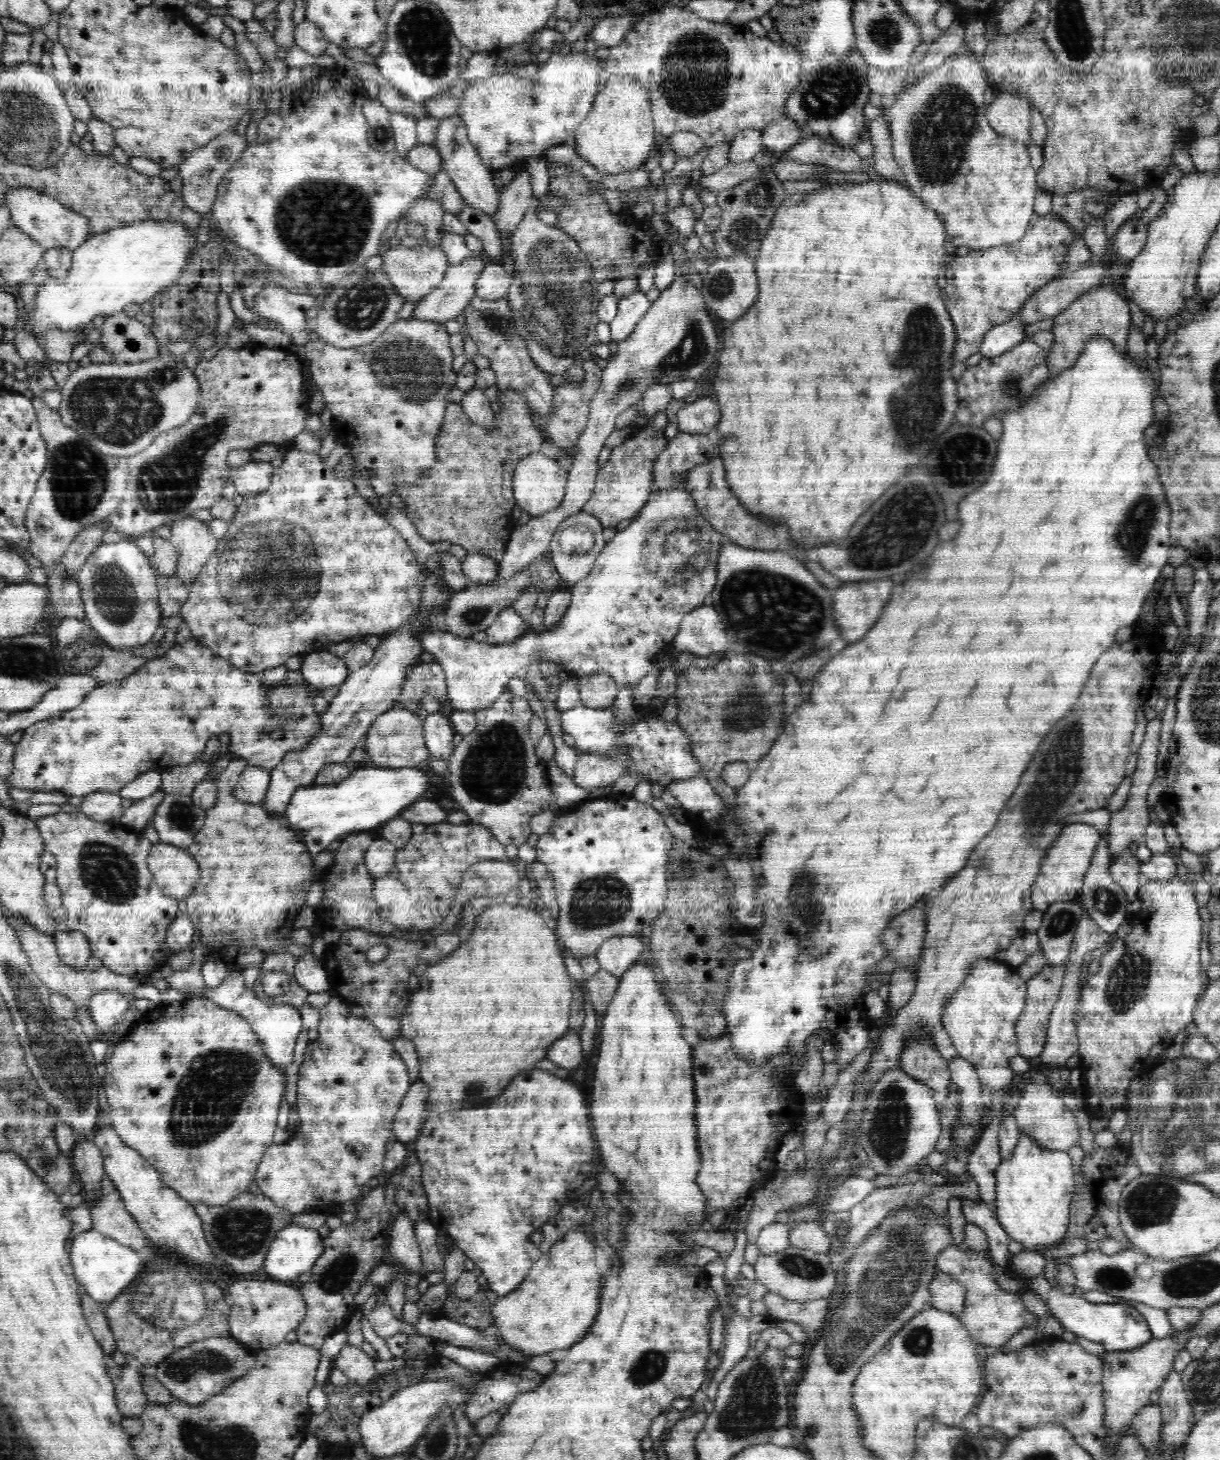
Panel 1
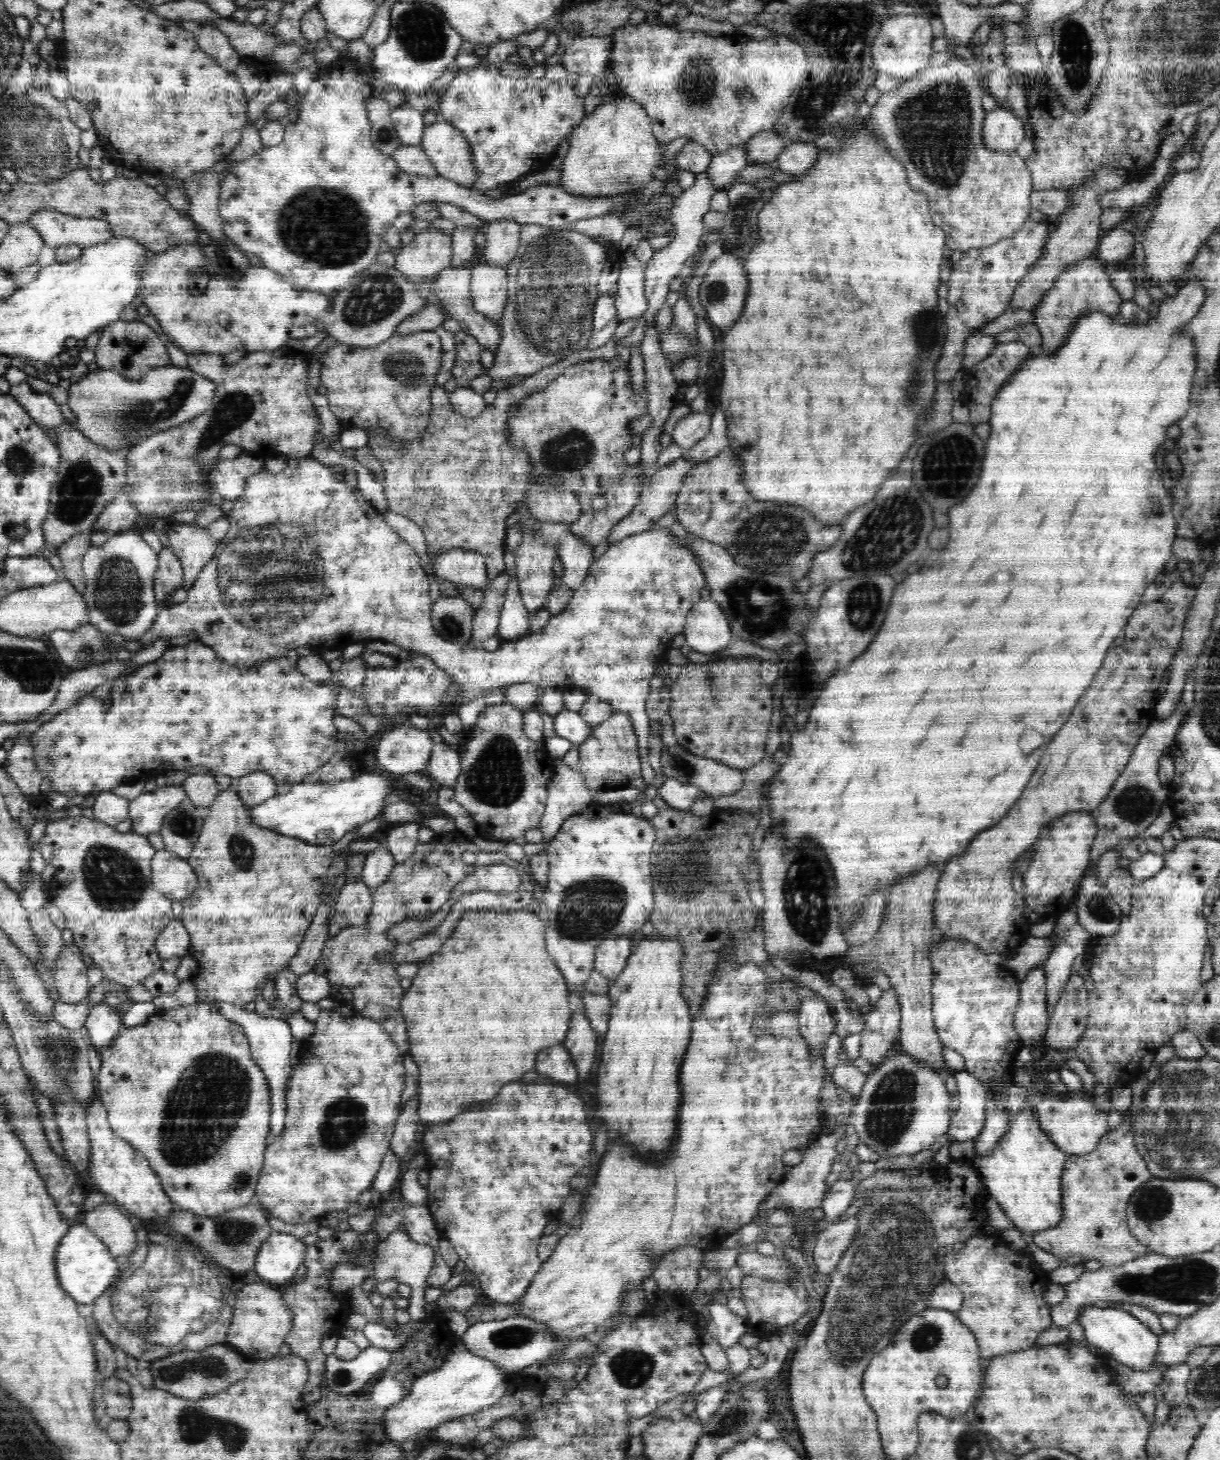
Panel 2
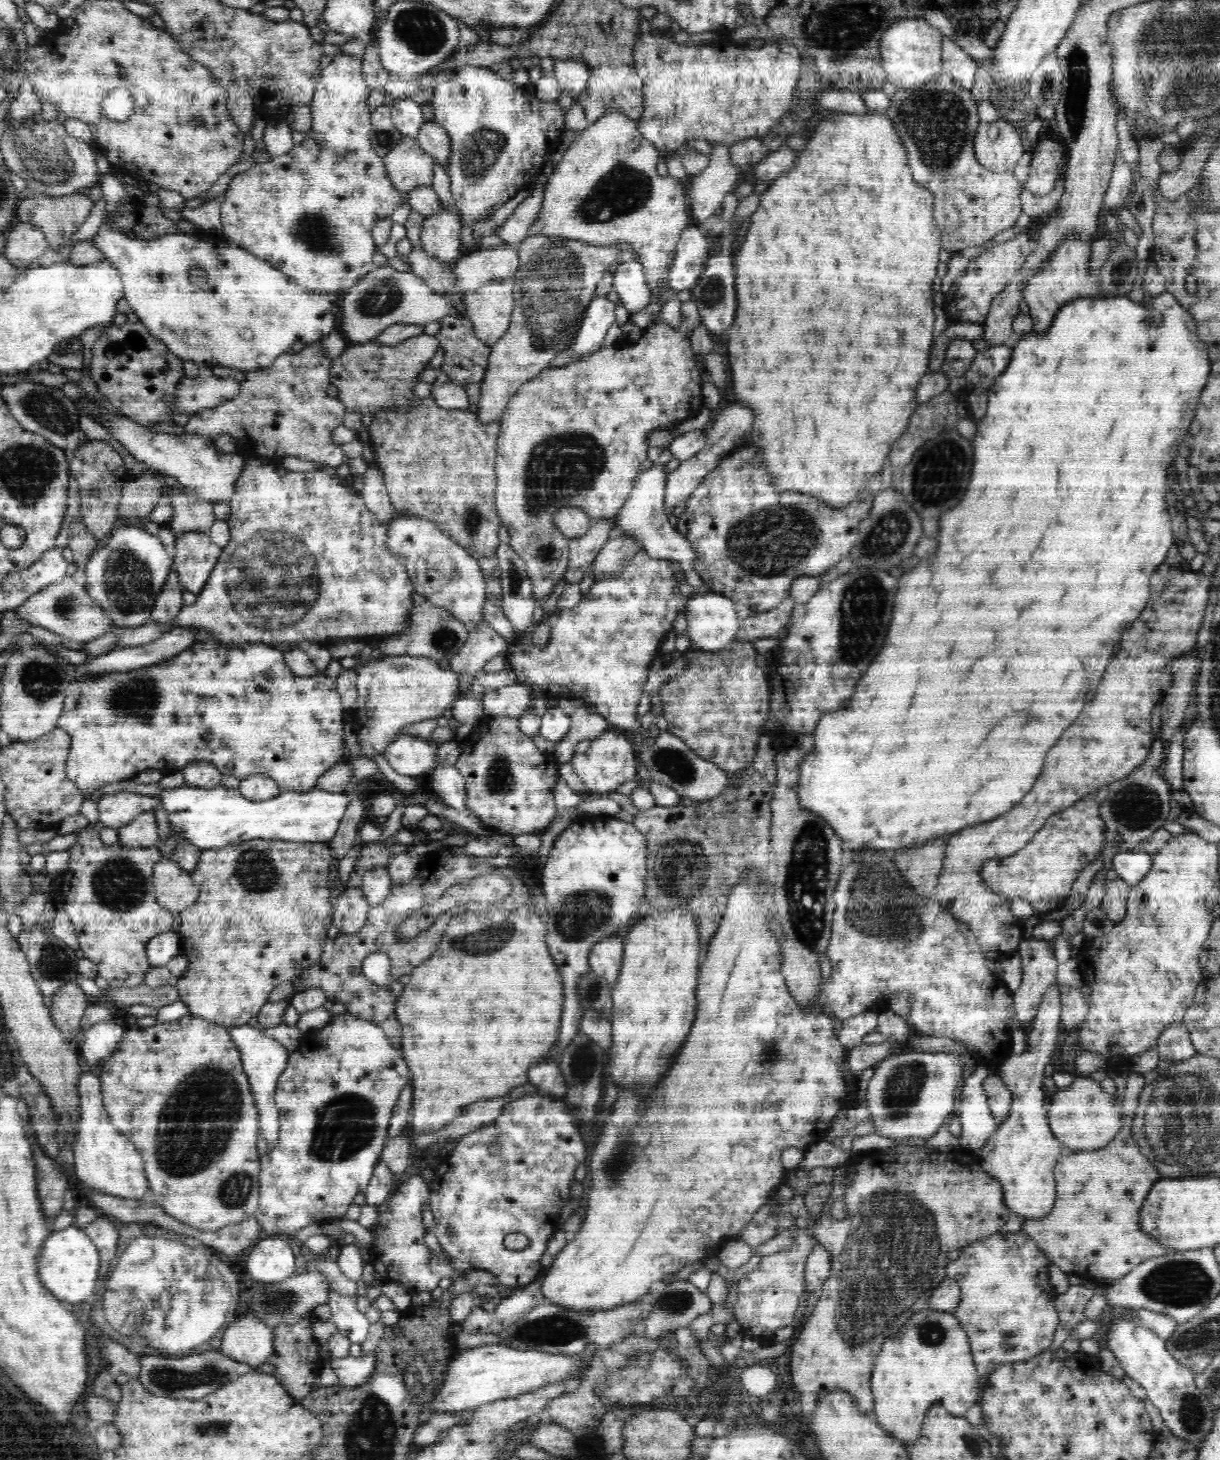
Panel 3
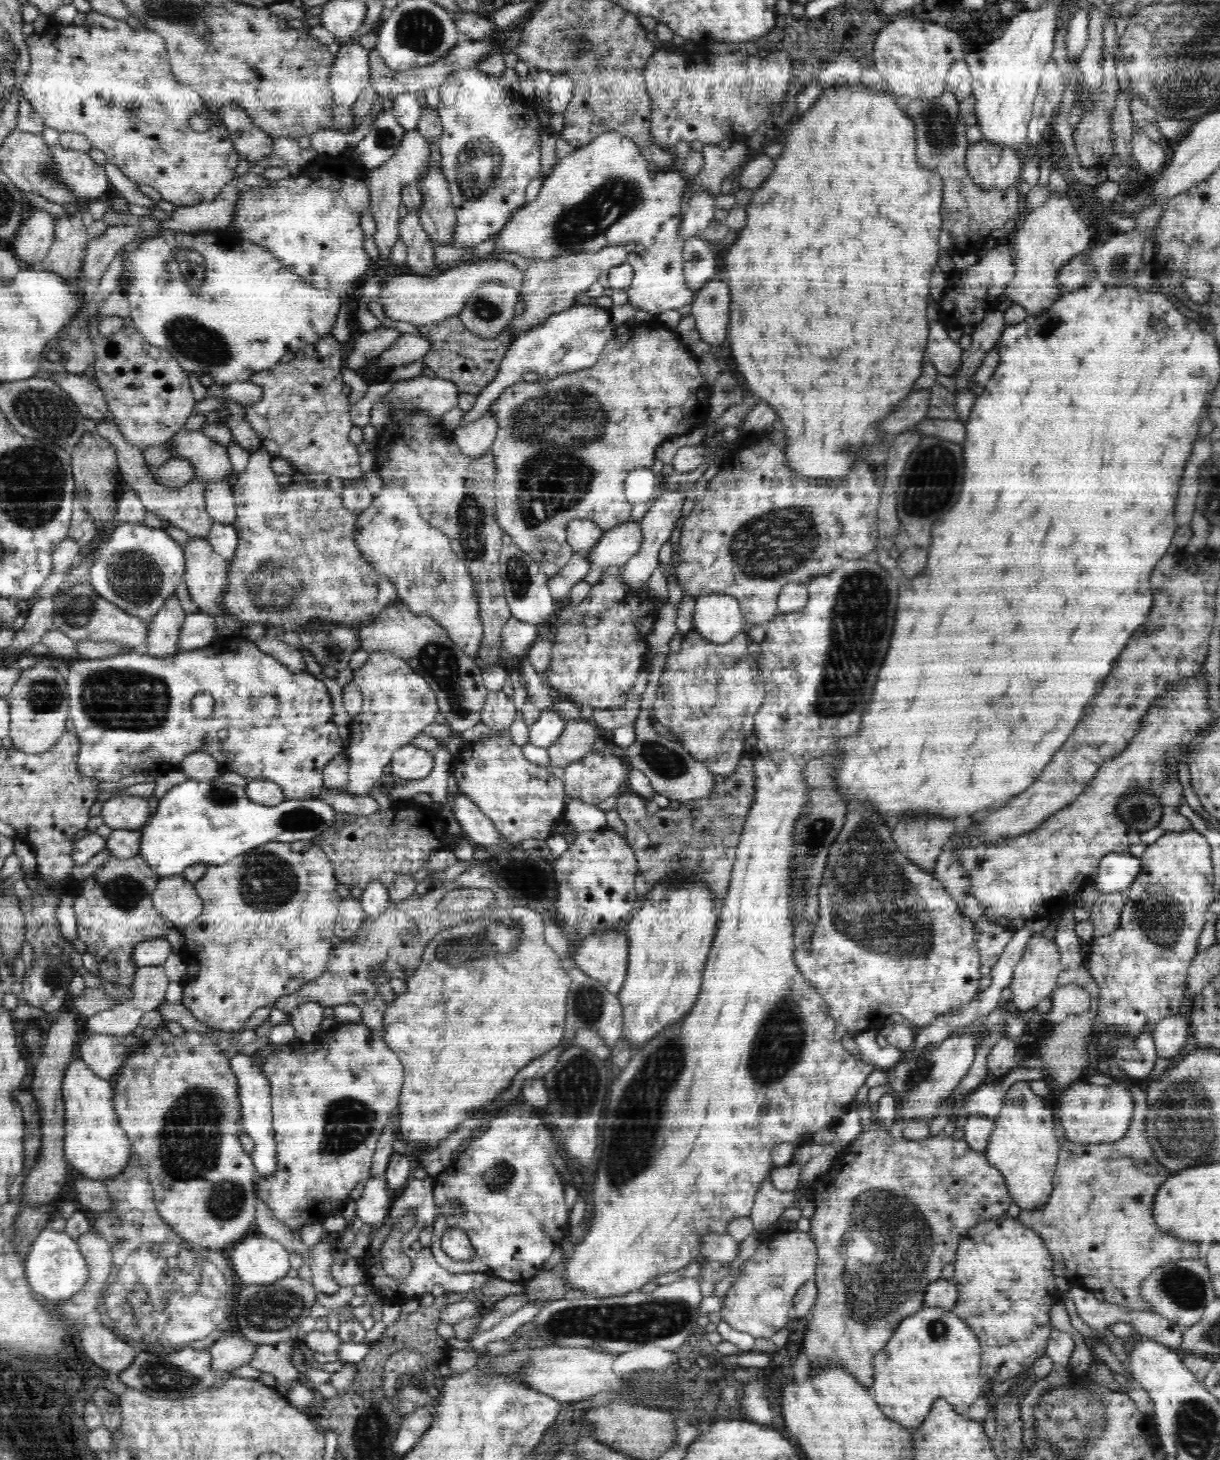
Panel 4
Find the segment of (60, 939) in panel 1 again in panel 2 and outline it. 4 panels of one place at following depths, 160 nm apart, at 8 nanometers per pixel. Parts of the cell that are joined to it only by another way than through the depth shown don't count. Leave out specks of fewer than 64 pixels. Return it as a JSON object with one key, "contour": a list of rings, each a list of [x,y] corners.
{"contour":[[[65,944],[60,958],[52,966],[57,1000],[66,1004],[85,1002],[92,986],[86,973],[88,968],[80,957],[80,949],[74,944]]]}

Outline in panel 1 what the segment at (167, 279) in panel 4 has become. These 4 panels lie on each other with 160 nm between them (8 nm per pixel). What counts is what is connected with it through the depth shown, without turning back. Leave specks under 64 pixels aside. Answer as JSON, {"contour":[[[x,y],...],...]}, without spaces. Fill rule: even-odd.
{"contour":[[[12,186],[4,194],[6,206],[11,210],[12,222],[44,250],[63,247],[76,250],[89,238],[87,220],[84,216],[68,210],[59,200],[40,193],[29,186]],[[276,284],[276,288],[264,288],[256,294],[251,312],[276,321],[281,330],[288,332],[292,343],[302,346],[309,342],[312,331],[306,329],[306,317],[316,310],[318,299]]]}

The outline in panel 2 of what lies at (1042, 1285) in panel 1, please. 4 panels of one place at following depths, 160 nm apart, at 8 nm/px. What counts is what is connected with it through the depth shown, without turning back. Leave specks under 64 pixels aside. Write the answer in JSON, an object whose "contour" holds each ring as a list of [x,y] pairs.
{"contour":[[[1087,1305],[1077,1312],[1077,1319],[1084,1328],[1086,1341],[1097,1347],[1103,1357],[1111,1357],[1134,1369],[1149,1369],[1156,1356],[1159,1335],[1123,1309],[1098,1308]]]}

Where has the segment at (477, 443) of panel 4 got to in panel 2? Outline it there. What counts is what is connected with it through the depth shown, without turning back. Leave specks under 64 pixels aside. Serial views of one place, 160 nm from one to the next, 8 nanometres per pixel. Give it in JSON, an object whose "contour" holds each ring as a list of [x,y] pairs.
{"contour":[[[524,224],[520,231],[520,245],[516,256],[505,266],[508,277],[508,300],[500,324],[500,339],[494,364],[485,373],[492,383],[514,376],[532,376],[543,368],[560,363],[570,354],[584,349],[592,341],[593,310],[599,295],[597,289],[601,272],[611,263],[605,249],[593,243],[587,235],[578,231],[555,230],[540,224]]]}

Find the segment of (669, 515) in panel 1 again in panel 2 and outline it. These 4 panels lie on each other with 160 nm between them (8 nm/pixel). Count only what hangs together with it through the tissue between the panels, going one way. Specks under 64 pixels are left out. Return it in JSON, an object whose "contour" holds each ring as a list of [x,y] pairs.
{"contour":[[[288,457],[287,467],[281,472],[264,472],[257,476],[249,476],[246,481],[244,492],[232,501],[232,510],[226,516],[230,523],[228,534],[219,541],[216,548],[216,554],[204,565],[202,572],[196,578],[194,585],[188,589],[187,600],[168,608],[161,608],[159,615],[156,616],[156,622],[150,630],[150,634],[157,634],[161,638],[167,640],[179,636],[194,636],[196,641],[212,648],[216,655],[229,664],[238,668],[254,668],[259,664],[270,663],[275,659],[286,659],[291,650],[298,647],[308,648],[309,651],[321,653],[324,651],[343,651],[347,646],[357,642],[382,641],[392,642],[402,649],[413,652],[414,654],[426,654],[426,657],[436,664],[437,668],[448,674],[454,684],[458,684],[461,688],[461,694],[464,698],[470,698],[469,702],[484,696],[486,690],[490,688],[500,688],[500,686],[508,686],[518,683],[530,683],[540,686],[543,689],[548,686],[555,686],[558,690],[564,691],[568,688],[581,688],[588,695],[599,697],[600,700],[606,700],[611,705],[612,712],[621,712],[630,717],[630,721],[634,723],[633,731],[635,732],[640,754],[640,765],[642,766],[641,777],[646,785],[653,784],[653,778],[656,778],[656,772],[652,769],[649,758],[648,748],[650,744],[650,727],[651,720],[646,715],[646,698],[650,694],[650,679],[654,676],[654,672],[658,668],[658,662],[636,662],[636,660],[660,660],[666,658],[667,653],[671,649],[670,644],[672,638],[676,634],[680,634],[684,630],[685,617],[688,612],[697,603],[700,602],[700,590],[704,586],[704,573],[698,557],[690,550],[690,548],[682,548],[676,544],[676,536],[670,532],[652,532],[650,529],[644,529],[638,533],[630,533],[629,536],[622,537],[621,540],[614,541],[609,545],[603,555],[590,565],[588,574],[584,579],[581,588],[573,592],[572,601],[563,612],[553,615],[548,625],[541,632],[529,634],[522,638],[514,639],[514,642],[504,642],[502,648],[498,648],[496,652],[486,652],[486,650],[472,650],[466,646],[456,646],[456,641],[447,640],[440,637],[432,625],[432,600],[430,599],[430,579],[420,565],[420,558],[416,551],[402,538],[395,530],[392,530],[382,512],[377,511],[371,502],[364,500],[362,494],[357,487],[346,484],[344,478],[340,475],[340,470],[324,465],[316,458],[309,457]]]}

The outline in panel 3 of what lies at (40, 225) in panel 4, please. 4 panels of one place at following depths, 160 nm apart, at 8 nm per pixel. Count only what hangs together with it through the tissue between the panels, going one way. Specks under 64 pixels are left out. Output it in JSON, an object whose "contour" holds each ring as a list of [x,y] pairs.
{"contour":[[[17,222],[5,233],[7,242],[3,255],[15,267],[25,269],[36,265],[38,259],[50,250],[40,227]]]}

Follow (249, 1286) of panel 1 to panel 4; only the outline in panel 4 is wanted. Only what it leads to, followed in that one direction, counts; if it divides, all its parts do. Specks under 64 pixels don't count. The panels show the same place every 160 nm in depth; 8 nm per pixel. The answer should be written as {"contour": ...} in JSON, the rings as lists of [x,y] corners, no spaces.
{"contour":[[[236,1333],[236,1336],[232,1336],[232,1334],[224,1336],[208,1348],[211,1354],[212,1370],[230,1372],[238,1366],[248,1364],[251,1356],[254,1356],[256,1348],[258,1345],[254,1345],[239,1333]]]}

